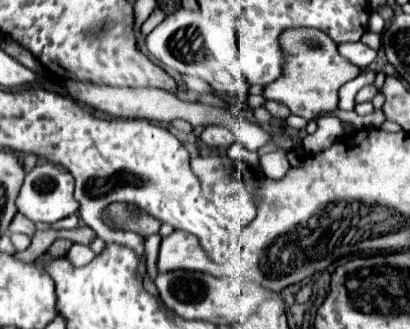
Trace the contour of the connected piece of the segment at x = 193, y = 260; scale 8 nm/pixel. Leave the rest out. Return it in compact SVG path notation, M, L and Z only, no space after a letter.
M174 230L170 236L162 238L160 256L158 256L158 270L196 270L206 272L212 276L220 274L220 264L212 262L204 248L198 244L198 238L188 232Z

